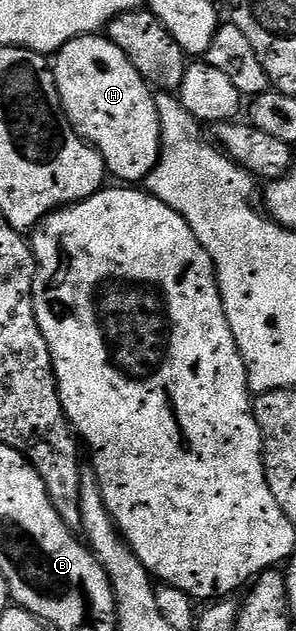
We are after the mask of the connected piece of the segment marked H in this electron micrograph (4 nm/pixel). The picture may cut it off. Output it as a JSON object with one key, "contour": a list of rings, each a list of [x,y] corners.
{"contour":[[[92,34],[89,36],[78,36],[76,40],[70,40],[64,48],[60,48],[53,56],[53,67],[55,70],[55,81],[57,82],[57,90],[61,94],[61,102],[65,114],[69,118],[69,122],[75,127],[75,132],[82,140],[87,141],[88,144],[93,145],[101,154],[101,158],[105,162],[108,173],[112,177],[116,176],[116,181],[126,182],[128,185],[135,186],[140,182],[138,180],[146,181],[151,175],[153,166],[157,166],[159,161],[159,154],[163,146],[163,134],[159,127],[159,115],[157,114],[157,106],[155,105],[155,96],[153,89],[146,80],[141,78],[139,71],[133,66],[133,62],[129,62],[129,58],[123,53],[118,46],[107,39],[103,34]]]}

